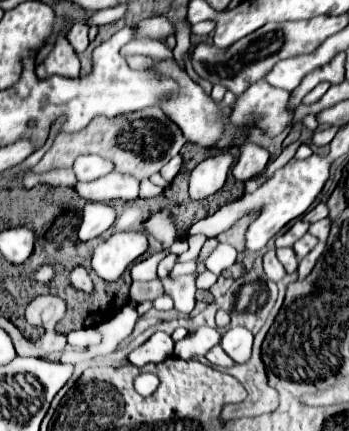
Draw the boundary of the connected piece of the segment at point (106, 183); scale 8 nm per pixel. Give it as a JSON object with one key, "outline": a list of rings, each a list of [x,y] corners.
{"outline":[[[109,173],[105,177],[99,177],[97,181],[89,183],[77,183],[77,193],[87,201],[111,201],[111,199],[123,199],[133,201],[139,197],[139,185],[141,181],[133,175],[123,173]]]}

